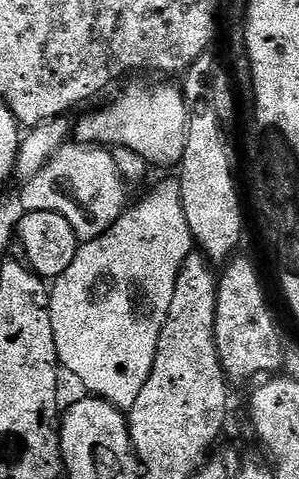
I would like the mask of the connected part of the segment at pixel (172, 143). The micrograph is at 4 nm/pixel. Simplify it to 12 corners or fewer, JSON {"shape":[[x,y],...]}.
{"shape":[[156,84],[74,124],[74,140],[175,169],[188,104]]}

